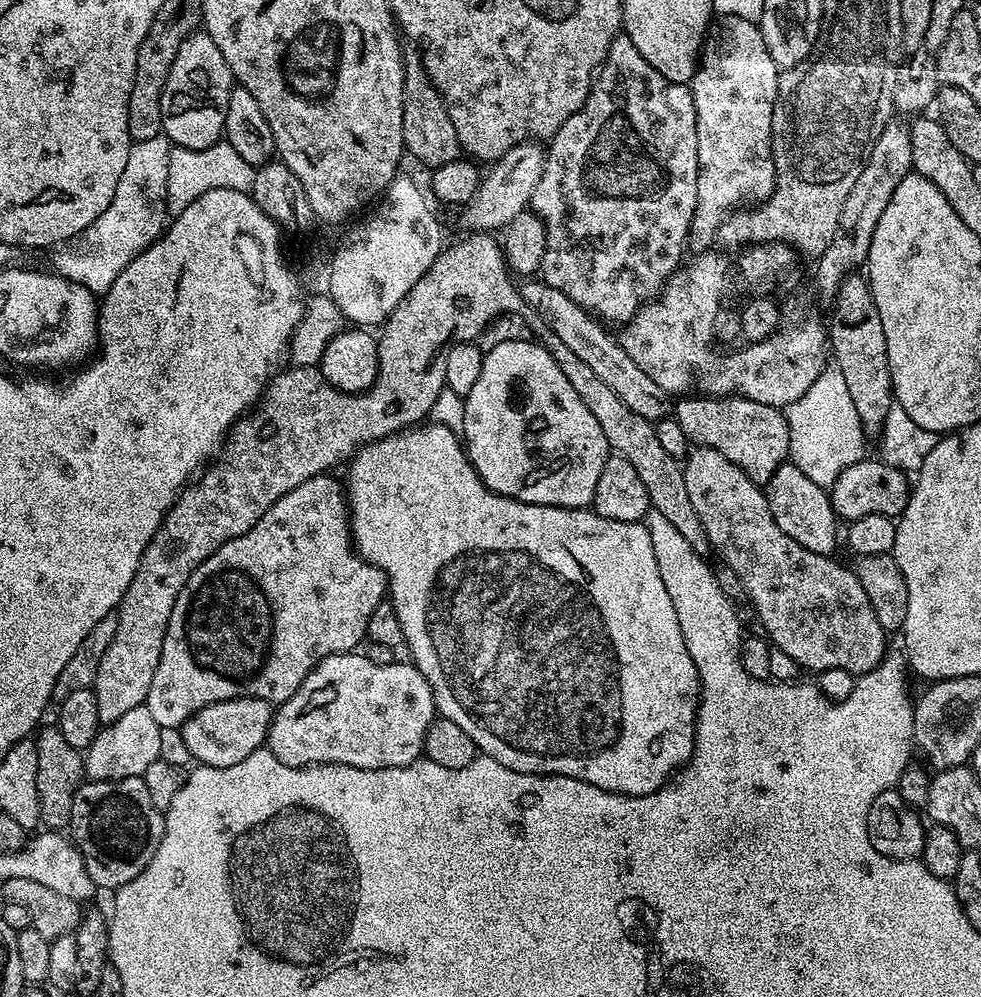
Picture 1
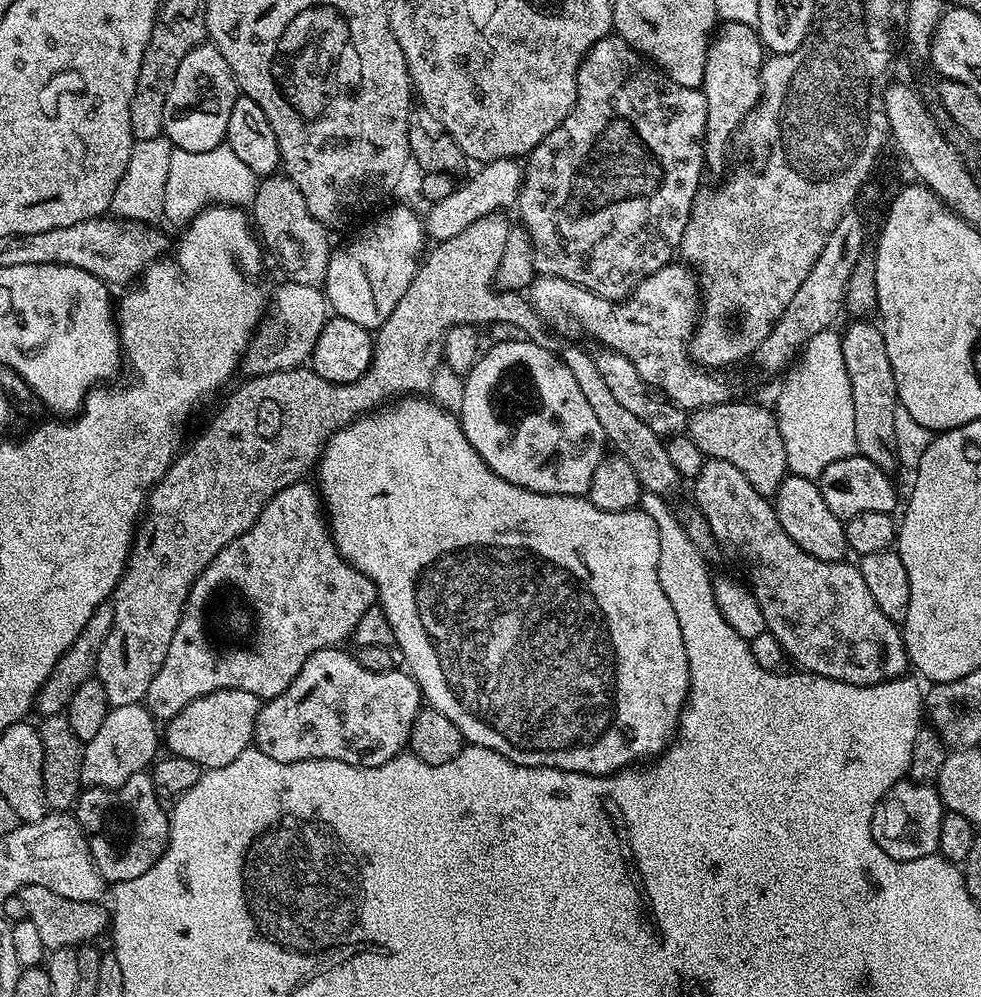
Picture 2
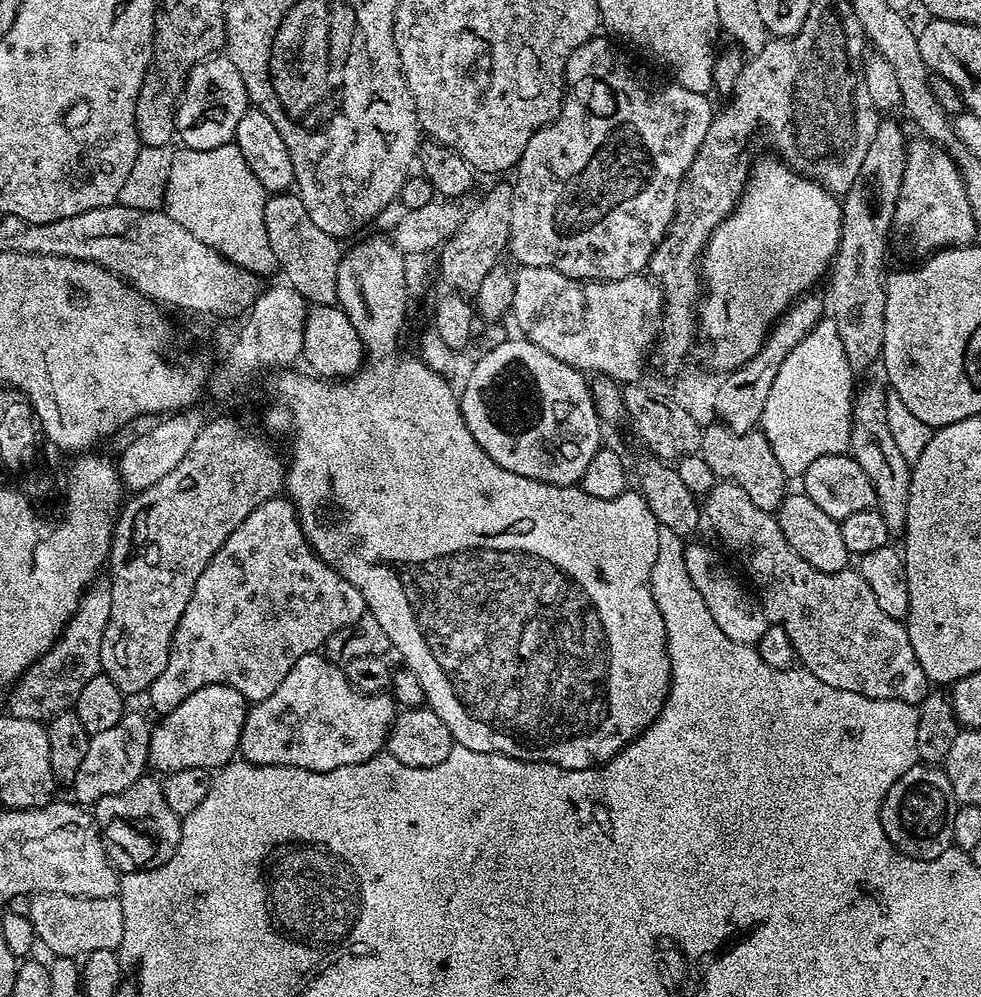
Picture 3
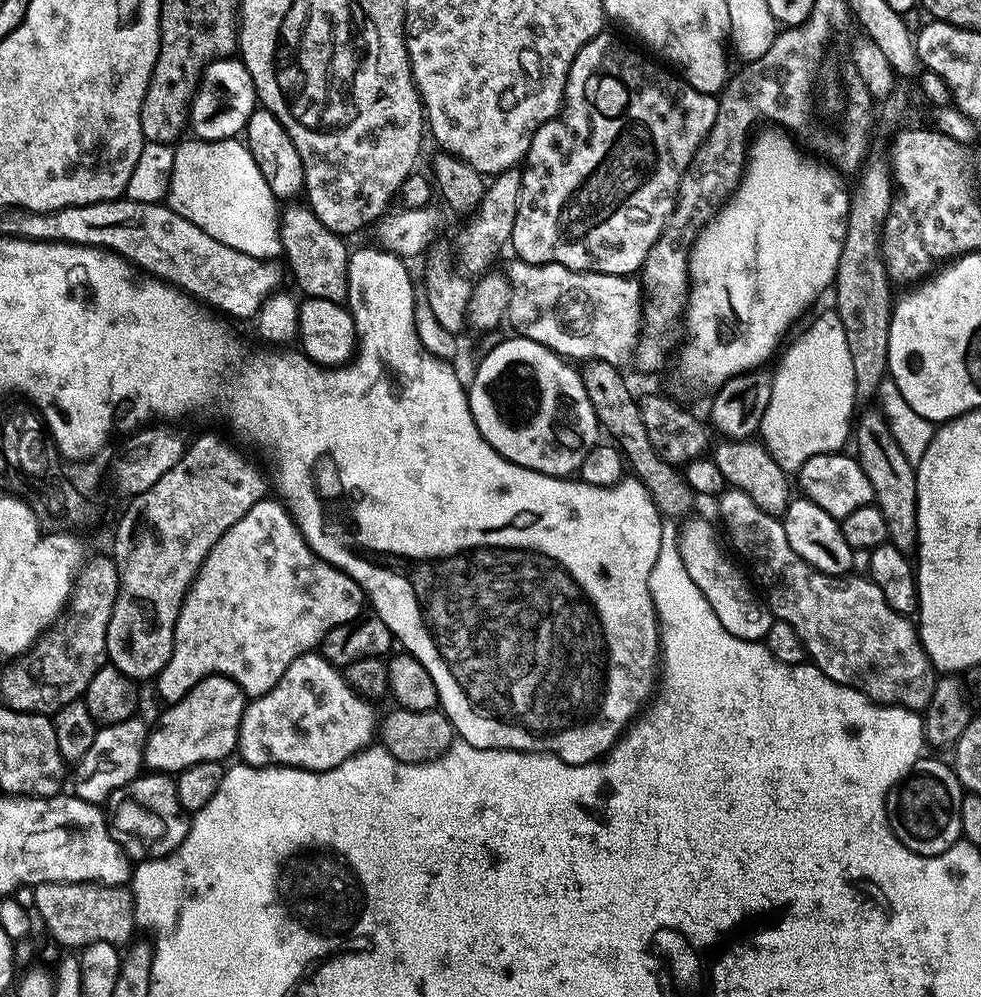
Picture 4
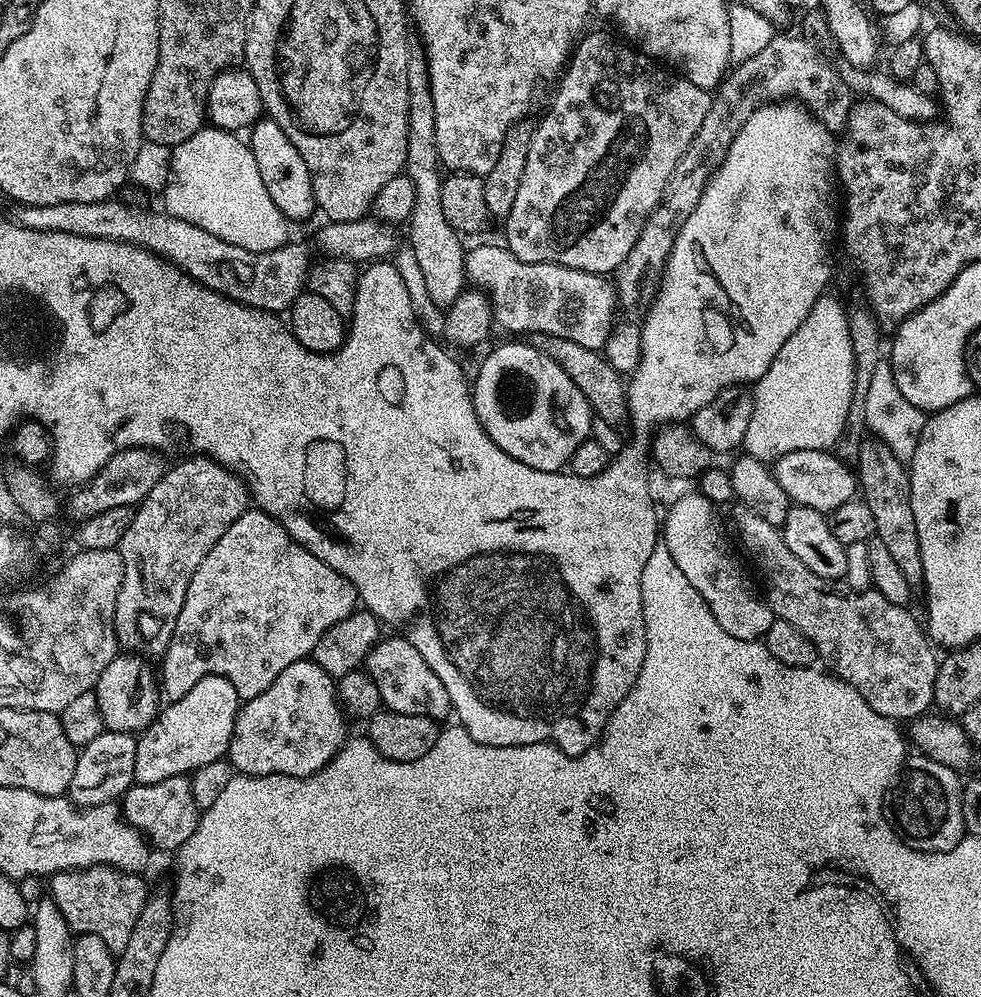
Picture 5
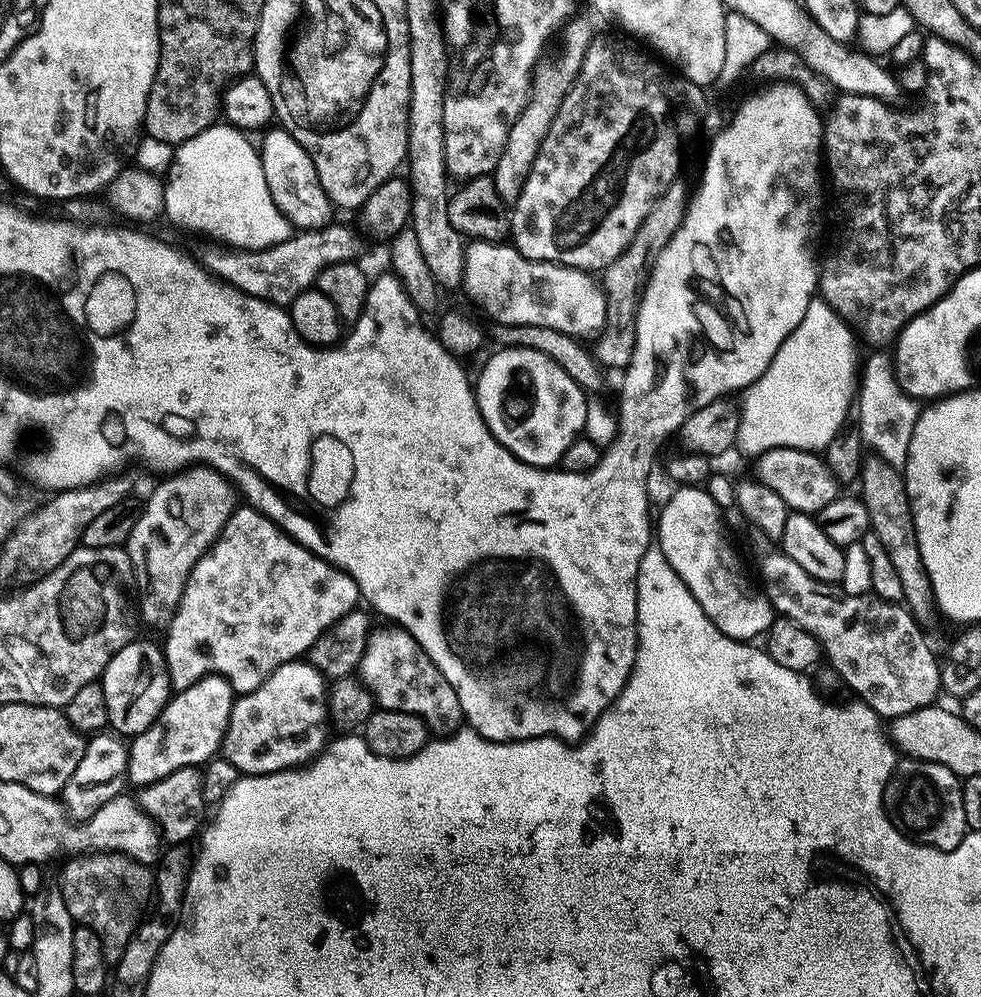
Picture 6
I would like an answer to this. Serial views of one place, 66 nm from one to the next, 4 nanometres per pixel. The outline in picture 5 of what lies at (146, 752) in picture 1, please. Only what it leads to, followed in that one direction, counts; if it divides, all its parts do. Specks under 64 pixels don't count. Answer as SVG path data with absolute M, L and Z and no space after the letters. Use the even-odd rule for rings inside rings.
M106 730L94 742L83 745L76 758L74 778L70 778L67 799L81 808L119 801L136 779L136 741L133 733Z

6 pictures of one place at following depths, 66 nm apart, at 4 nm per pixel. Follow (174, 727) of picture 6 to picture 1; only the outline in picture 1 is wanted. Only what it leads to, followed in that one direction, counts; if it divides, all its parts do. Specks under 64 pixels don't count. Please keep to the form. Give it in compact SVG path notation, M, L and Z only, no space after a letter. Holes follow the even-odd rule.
M239 696L226 702L214 702L194 714L179 729L184 748L205 768L225 768L250 758L254 750L265 747L272 725L274 705L262 698Z

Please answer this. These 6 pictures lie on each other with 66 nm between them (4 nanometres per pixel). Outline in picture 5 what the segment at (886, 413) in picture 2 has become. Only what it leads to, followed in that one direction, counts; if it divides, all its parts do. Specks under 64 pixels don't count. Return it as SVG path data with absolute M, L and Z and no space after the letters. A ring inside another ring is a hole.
M865 439L860 445L858 484L864 504L870 506L870 514L874 514L875 539L886 545L886 551L893 556L894 562L898 562L898 570L902 570L906 582L913 586L923 585L922 550L918 546L918 526L914 522L905 461L894 458L892 451L881 440Z

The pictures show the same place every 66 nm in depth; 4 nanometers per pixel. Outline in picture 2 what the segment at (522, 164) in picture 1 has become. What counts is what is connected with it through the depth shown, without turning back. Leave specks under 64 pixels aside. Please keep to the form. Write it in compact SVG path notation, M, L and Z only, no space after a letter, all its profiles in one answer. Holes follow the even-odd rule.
M519 159L515 160L489 160L483 165L484 168L477 176L472 176L464 185L455 187L449 196L435 201L431 205L432 208L426 212L426 232L429 237L433 236L433 241L439 242L454 238L454 234L462 234L462 230L466 230L466 226L470 226L472 222L478 222L480 218L486 218L493 214L499 213L501 210L508 208L517 203L520 199L520 188L524 185L524 169Z

